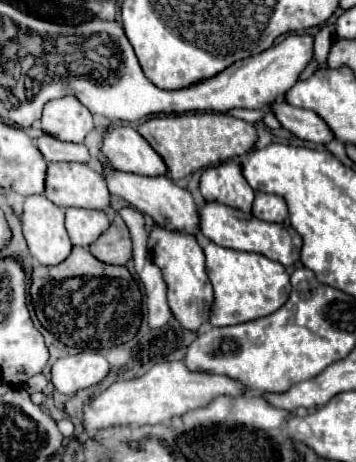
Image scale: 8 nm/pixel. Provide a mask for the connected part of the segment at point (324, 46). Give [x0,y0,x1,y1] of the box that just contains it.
[313,25,335,66]

